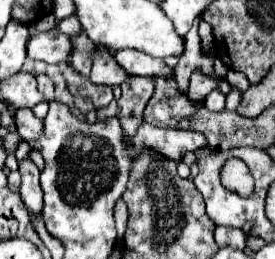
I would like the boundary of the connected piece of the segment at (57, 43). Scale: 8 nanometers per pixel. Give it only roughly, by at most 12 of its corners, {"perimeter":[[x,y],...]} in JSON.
{"perimeter":[[35,33],[27,57],[61,63],[71,55],[69,35]]}

